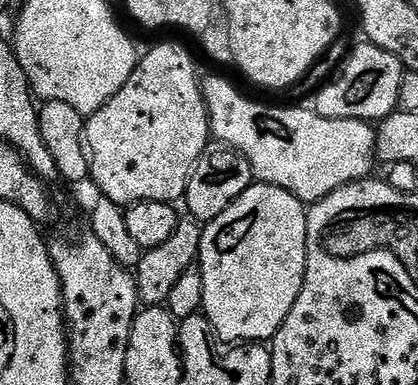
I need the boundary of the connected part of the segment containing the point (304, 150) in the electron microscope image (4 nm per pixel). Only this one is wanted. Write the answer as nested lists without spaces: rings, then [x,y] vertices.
[[[205,76],[202,81],[202,88],[204,91],[204,102],[208,105],[211,136],[217,142],[226,144],[231,149],[237,149],[240,154],[246,157],[252,168],[253,178],[257,182],[265,185],[273,185],[274,187],[282,187],[282,191],[290,191],[290,195],[294,195],[299,201],[315,203],[321,201],[326,195],[338,191],[343,185],[349,185],[352,181],[363,181],[373,176],[372,168],[378,165],[376,155],[376,129],[369,122],[355,121],[354,119],[326,119],[322,115],[318,115],[315,108],[312,107],[308,107],[308,109],[279,109],[276,105],[263,105],[260,101],[251,101],[250,98],[243,97],[224,77]]]

